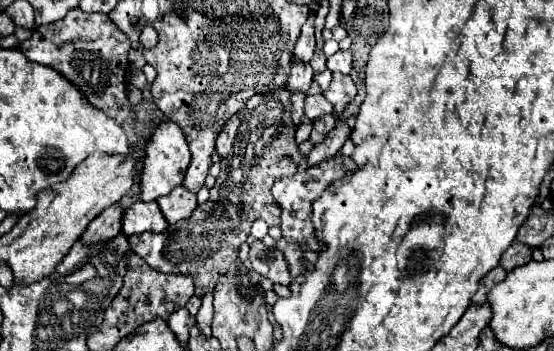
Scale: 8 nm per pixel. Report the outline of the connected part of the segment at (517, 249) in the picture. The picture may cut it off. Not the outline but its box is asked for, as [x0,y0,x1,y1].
[500,242,532,272]

